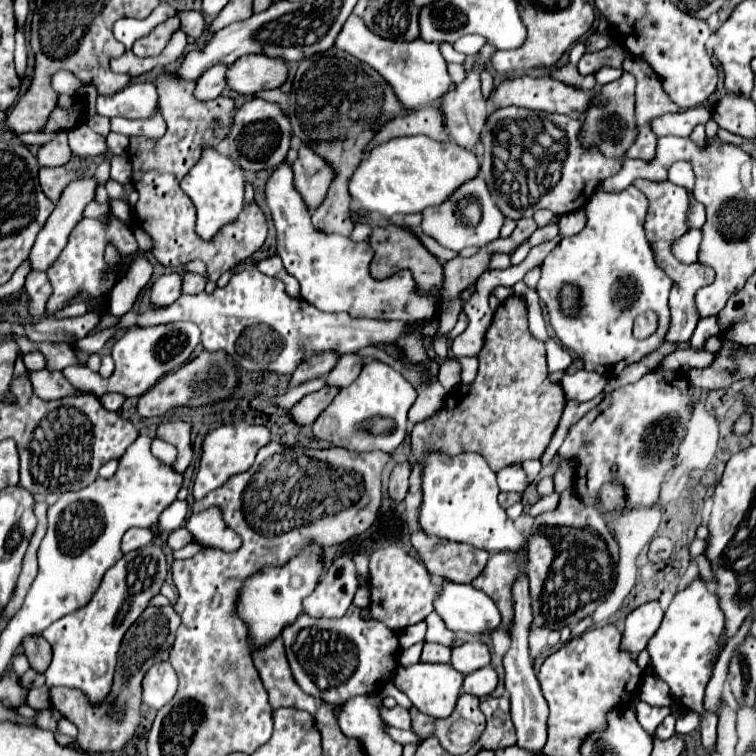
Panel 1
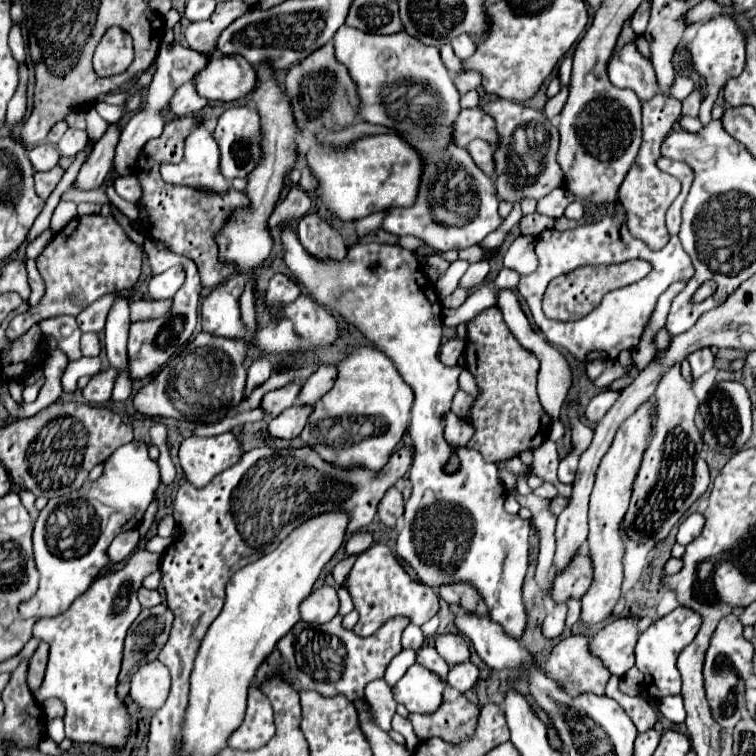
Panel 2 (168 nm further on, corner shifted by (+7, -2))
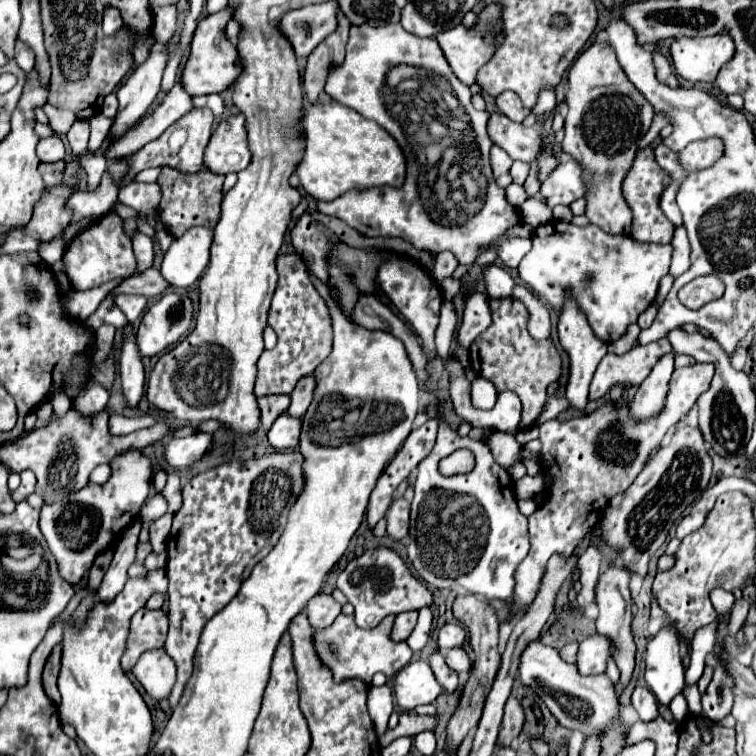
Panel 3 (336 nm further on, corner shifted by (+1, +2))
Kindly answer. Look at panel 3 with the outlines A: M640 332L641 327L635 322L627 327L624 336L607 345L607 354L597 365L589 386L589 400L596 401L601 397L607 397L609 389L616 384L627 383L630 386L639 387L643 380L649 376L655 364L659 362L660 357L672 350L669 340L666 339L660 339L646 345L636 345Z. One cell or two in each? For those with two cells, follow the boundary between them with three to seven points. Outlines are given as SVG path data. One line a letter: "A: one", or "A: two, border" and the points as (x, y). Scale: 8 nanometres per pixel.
A: two, border (635, 345), (618, 355), (610, 351), (607, 352)

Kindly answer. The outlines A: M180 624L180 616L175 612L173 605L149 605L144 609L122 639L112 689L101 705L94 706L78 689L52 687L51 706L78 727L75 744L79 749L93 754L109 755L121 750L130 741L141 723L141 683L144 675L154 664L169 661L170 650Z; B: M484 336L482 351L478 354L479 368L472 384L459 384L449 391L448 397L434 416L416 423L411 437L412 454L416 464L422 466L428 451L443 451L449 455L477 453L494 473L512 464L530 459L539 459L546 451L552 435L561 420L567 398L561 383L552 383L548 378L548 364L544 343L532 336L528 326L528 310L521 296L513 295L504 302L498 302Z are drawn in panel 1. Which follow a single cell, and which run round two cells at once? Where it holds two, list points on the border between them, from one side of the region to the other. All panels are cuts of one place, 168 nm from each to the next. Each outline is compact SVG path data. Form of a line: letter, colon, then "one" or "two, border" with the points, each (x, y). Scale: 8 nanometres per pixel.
A: one
B: one

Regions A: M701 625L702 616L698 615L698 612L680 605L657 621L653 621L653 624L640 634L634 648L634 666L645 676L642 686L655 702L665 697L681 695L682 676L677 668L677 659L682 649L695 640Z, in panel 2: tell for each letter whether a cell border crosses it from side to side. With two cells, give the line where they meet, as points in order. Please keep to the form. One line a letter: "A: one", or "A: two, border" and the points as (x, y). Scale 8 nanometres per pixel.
A: one

